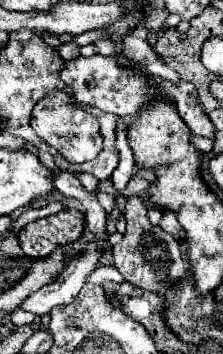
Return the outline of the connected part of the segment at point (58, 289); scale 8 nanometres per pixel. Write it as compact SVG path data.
M88 243L84 245L84 249L76 251L80 253L80 257L76 261L72 261L54 283L42 287L40 291L32 293L24 303L22 309L34 313L34 315L46 315L50 313L52 307L58 305L68 305L74 301L74 297L80 293L80 289L84 287L84 281L88 277L90 271L96 269L96 263L100 259L100 251L102 247L98 243Z

